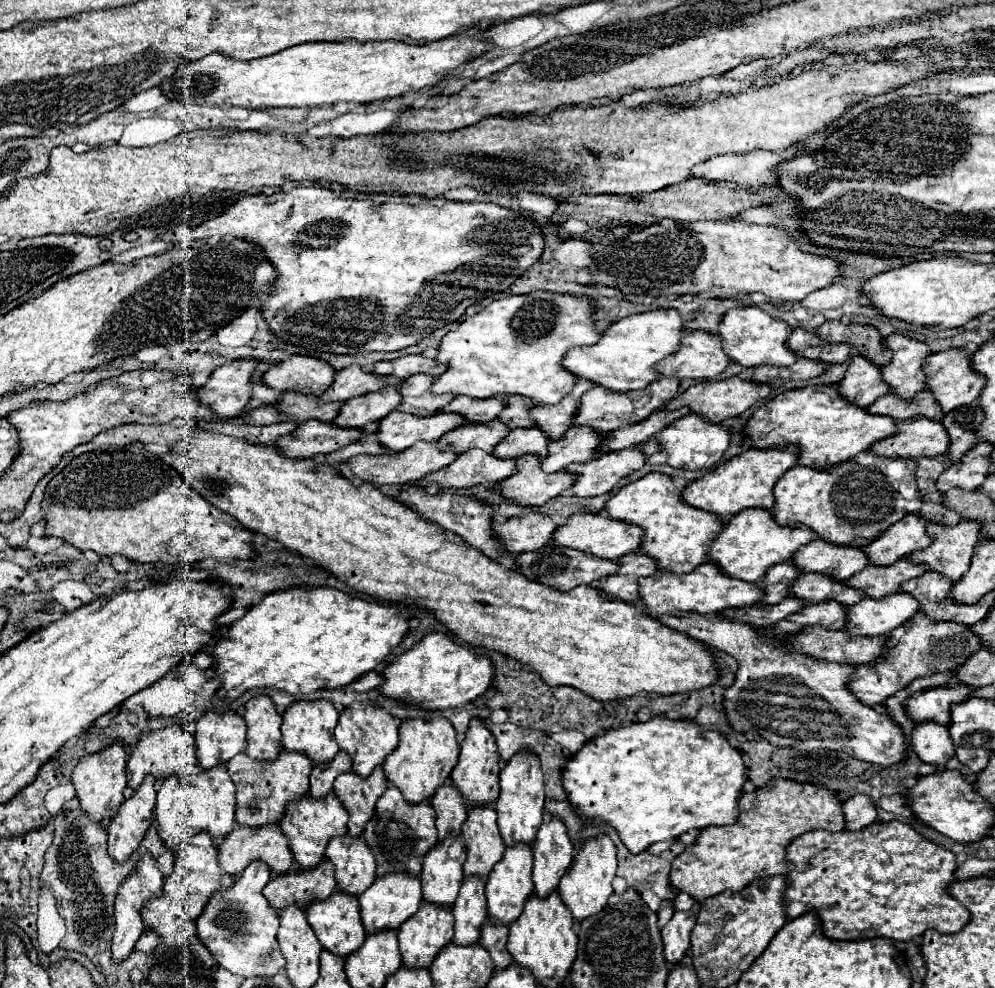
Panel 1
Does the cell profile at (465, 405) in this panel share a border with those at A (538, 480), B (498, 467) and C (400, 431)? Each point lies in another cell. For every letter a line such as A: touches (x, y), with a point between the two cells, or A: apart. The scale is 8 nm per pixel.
A: apart
B: apart
C: touches (455, 414)

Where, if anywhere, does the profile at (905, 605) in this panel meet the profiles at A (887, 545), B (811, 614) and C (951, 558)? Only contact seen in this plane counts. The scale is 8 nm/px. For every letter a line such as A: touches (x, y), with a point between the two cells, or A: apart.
A: apart
B: touches (844, 618)
C: apart

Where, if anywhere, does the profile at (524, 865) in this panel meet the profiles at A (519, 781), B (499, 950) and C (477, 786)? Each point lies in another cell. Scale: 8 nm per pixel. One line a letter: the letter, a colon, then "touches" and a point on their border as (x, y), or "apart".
A: touches (519, 843)
B: touches (497, 924)
C: apart

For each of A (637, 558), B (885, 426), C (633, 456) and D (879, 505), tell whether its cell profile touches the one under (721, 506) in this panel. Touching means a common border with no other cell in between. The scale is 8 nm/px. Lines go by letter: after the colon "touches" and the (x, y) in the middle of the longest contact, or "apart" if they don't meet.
A: apart
B: touches (781, 447)
C: apart
D: touches (776, 482)

